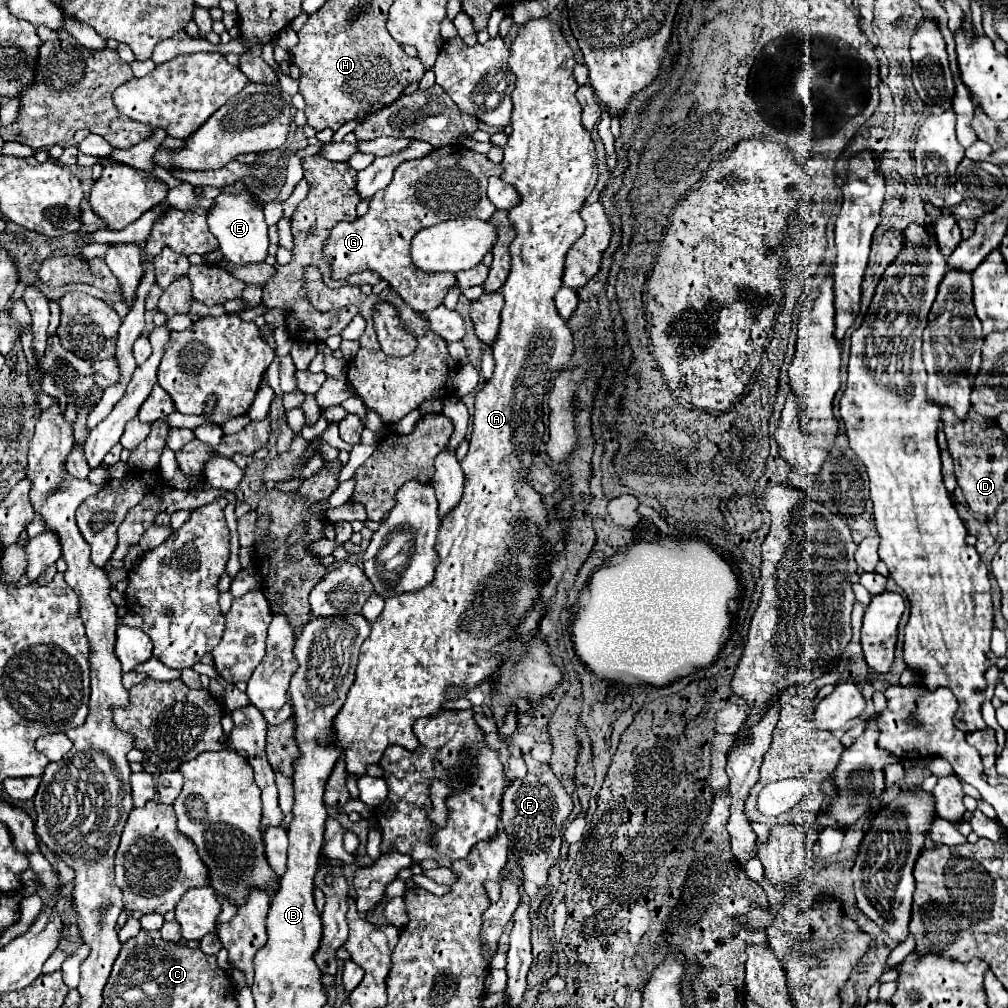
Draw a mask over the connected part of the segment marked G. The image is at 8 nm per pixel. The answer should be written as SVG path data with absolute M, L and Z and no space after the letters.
M462 144L436 148L424 158L402 162L394 170L392 182L384 190L378 190L374 194L370 208L364 216L356 218L354 222L342 220L330 230L330 234L324 242L324 248L322 248L322 258L324 258L324 262L330 264L332 280L344 280L350 274L370 270L370 272L378 272L384 280L388 280L390 288L396 290L402 296L402 300L416 312L424 312L424 310L432 310L432 308L440 306L442 298L446 296L446 290L456 282L456 278L454 278L454 274L420 276L420 272L416 272L416 268L412 268L412 262L410 262L410 240L418 230L428 228L438 222L446 222L446 220L454 220L454 218L488 220L496 212L496 208L494 208L494 204L490 204L490 200L486 196L486 184L488 184L490 176L498 176L498 174L500 174L500 164L494 164L492 160L488 160L486 154L468 150Z

